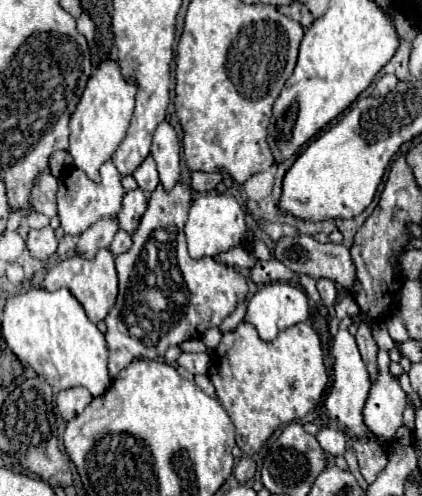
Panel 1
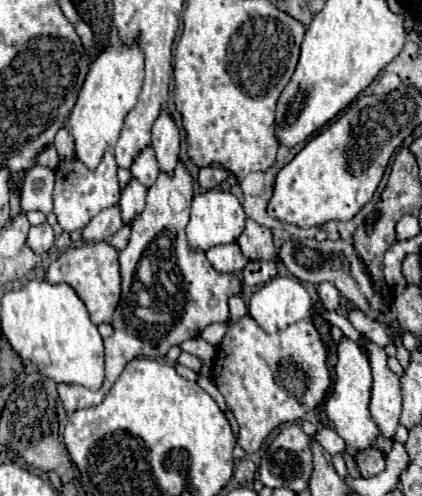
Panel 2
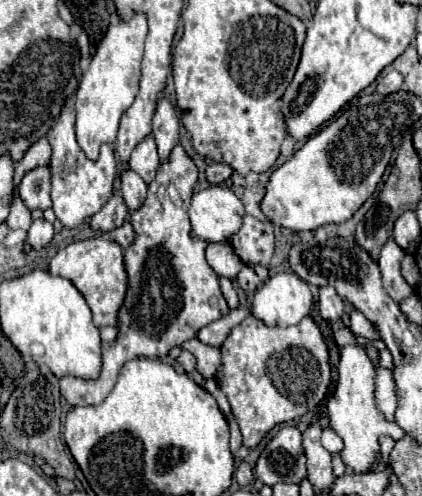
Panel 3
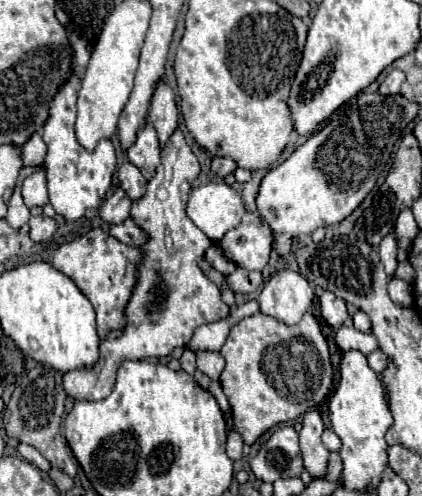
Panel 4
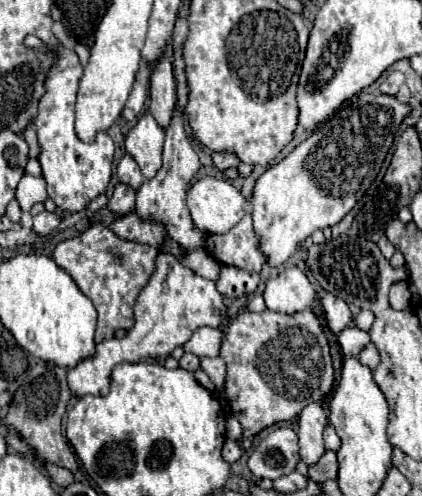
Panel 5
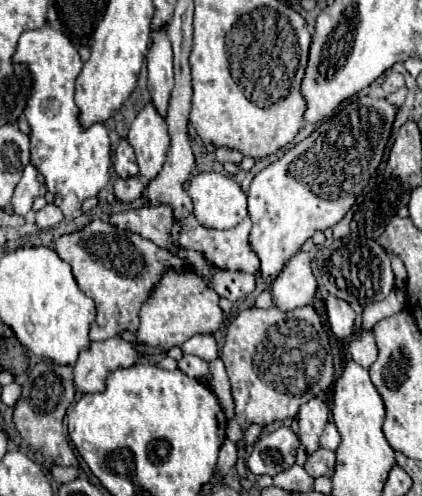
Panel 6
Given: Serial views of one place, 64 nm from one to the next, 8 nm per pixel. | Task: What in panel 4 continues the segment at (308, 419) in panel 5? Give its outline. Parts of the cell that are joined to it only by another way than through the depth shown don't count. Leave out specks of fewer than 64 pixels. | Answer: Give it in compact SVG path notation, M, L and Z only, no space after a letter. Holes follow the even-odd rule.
M310 410L304 416L304 424L300 430L300 450L304 458L304 468L310 472L314 480L322 480L328 472L328 456L330 452L322 446L320 436L324 432L324 422L318 410Z

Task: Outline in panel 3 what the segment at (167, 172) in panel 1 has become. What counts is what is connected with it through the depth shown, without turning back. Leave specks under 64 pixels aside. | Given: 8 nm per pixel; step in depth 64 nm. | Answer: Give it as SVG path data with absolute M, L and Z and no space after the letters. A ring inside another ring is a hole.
M160 98L152 120L152 134L154 134L158 156L162 162L168 160L172 148L178 144L178 128L180 128L180 122L176 118L172 104L166 98Z

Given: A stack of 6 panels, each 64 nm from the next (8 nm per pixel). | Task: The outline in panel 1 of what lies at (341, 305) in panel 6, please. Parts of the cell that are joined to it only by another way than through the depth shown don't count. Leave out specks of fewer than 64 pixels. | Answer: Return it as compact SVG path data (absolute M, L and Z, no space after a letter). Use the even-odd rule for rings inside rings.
M320 278L320 280L316 280L316 288L318 288L318 292L320 292L322 302L324 302L326 306L334 306L336 296L338 296L334 282L328 280L328 278Z

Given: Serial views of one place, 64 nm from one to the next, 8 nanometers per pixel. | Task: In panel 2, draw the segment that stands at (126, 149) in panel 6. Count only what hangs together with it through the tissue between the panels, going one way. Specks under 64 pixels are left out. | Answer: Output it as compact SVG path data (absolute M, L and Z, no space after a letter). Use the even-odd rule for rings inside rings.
M132 178L132 182L122 190L120 198L120 216L124 224L132 224L132 220L144 210L144 200L146 200L146 188Z

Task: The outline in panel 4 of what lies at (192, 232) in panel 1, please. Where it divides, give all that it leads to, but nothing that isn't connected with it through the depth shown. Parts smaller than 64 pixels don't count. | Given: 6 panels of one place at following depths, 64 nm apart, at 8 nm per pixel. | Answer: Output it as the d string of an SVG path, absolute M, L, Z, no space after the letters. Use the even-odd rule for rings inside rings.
M210 182L190 192L186 214L188 218L212 240L220 242L222 236L236 228L246 212L242 196L224 182Z

